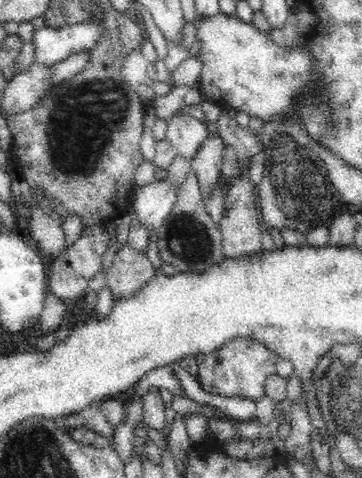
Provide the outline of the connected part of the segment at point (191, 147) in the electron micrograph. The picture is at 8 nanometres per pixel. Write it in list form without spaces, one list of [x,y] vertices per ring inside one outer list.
[[[184,112],[168,119],[166,140],[177,150],[177,156],[191,161],[208,135],[207,125]]]

